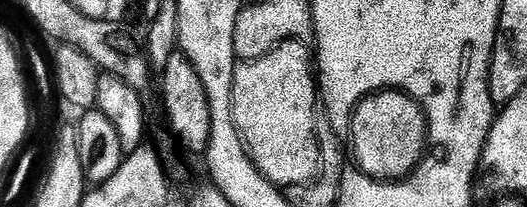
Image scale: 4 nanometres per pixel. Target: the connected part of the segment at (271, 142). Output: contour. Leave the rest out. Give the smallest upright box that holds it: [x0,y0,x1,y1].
[231,40,321,189]

